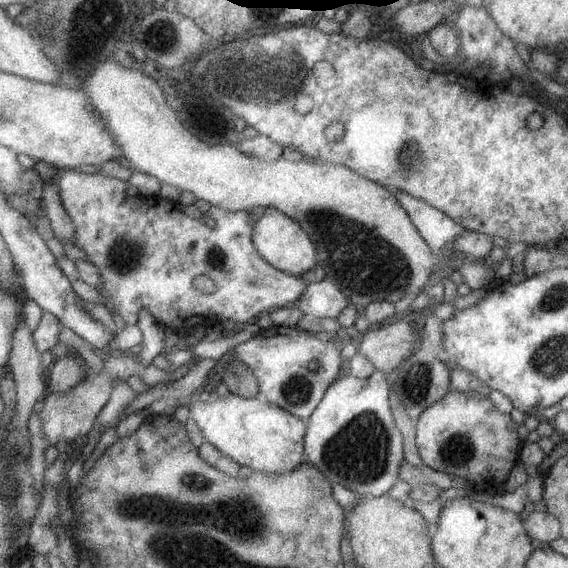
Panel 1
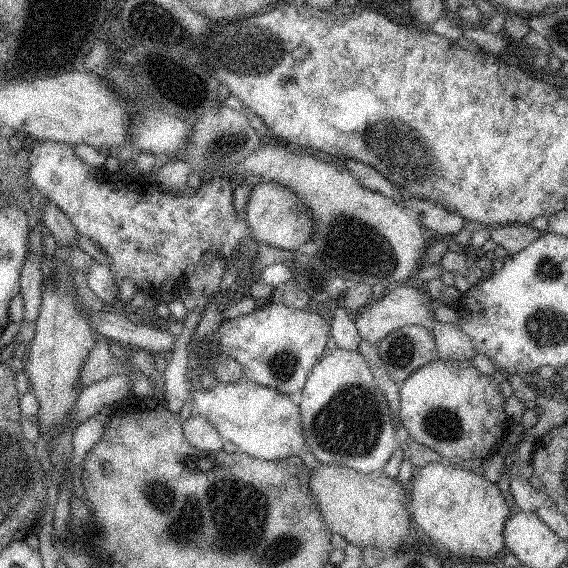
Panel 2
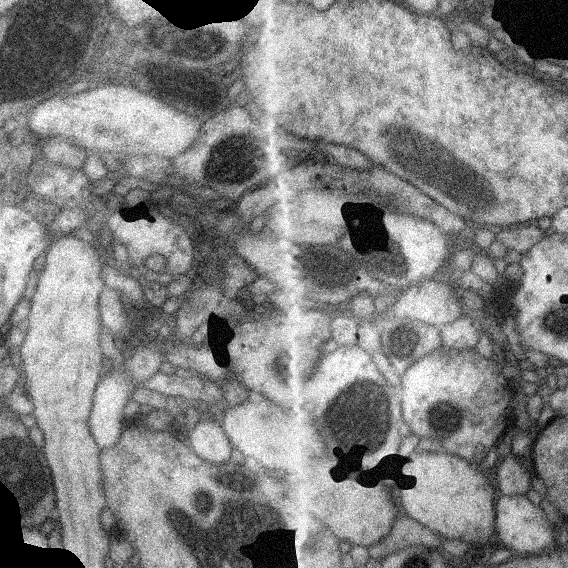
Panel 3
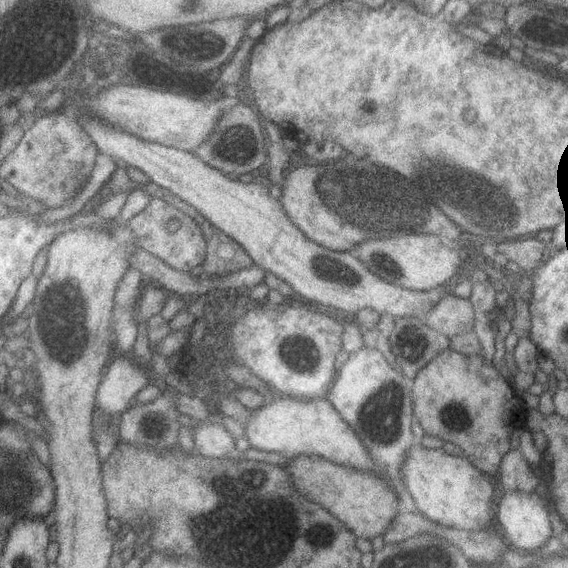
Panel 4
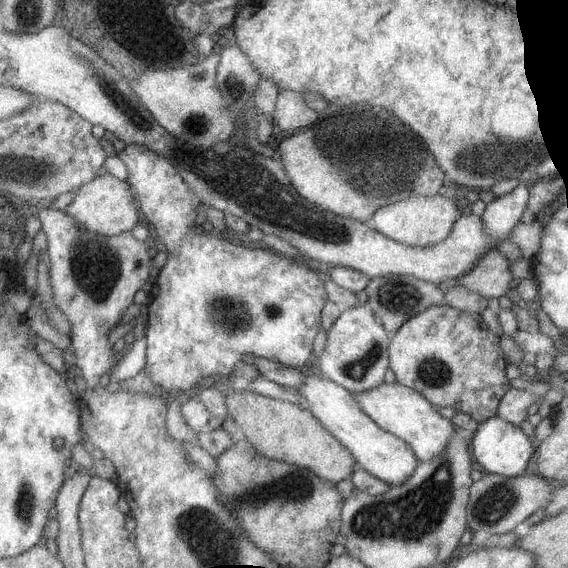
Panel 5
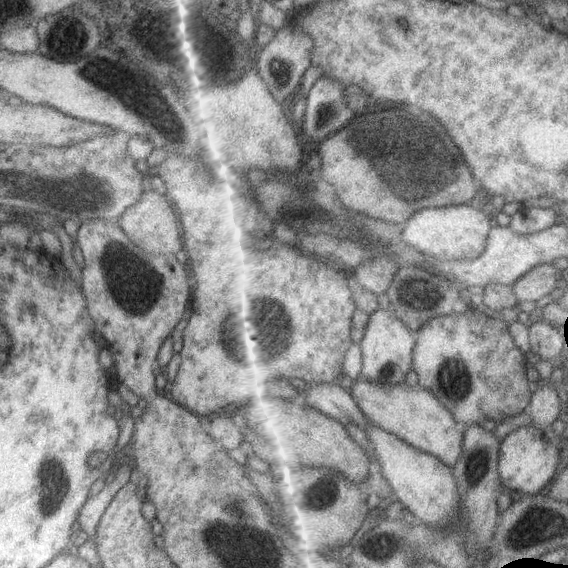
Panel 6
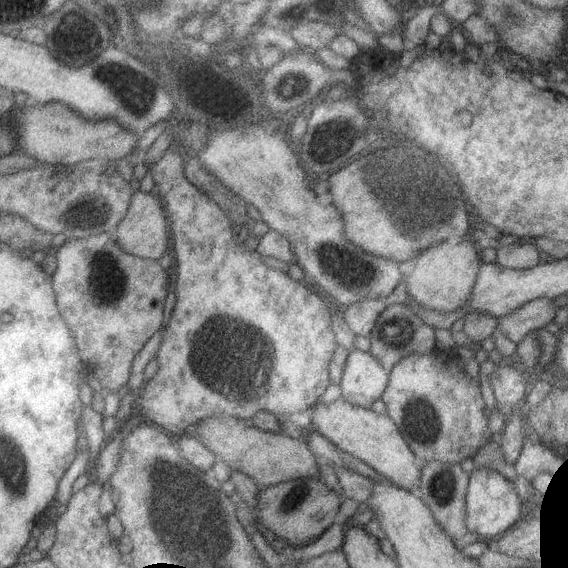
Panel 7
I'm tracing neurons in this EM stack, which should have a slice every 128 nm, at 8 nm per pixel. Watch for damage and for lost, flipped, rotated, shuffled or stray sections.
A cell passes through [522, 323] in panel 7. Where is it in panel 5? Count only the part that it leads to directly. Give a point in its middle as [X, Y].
[491, 276]

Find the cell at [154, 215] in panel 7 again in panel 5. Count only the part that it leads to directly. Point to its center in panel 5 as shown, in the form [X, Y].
[105, 205]

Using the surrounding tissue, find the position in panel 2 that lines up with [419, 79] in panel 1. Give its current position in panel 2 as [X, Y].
[399, 54]

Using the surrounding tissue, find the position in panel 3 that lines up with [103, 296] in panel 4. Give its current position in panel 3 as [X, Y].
[102, 307]

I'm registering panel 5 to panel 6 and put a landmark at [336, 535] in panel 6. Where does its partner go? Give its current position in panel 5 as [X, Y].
[311, 519]

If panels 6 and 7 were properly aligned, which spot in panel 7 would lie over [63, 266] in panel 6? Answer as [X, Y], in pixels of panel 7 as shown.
[34, 281]

